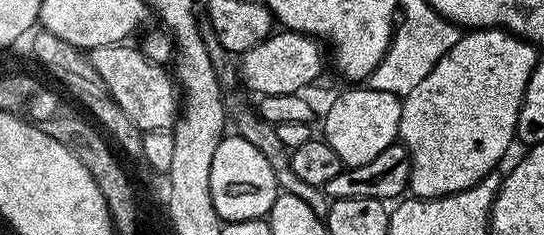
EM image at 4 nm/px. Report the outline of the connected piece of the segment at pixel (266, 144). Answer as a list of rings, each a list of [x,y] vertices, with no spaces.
[[[206,18],[200,19],[199,31],[201,32],[201,40],[205,43],[205,52],[208,53],[209,60],[212,61],[213,74],[216,76],[218,87],[221,88],[223,94],[223,107],[226,109],[232,127],[236,128],[234,131],[241,138],[248,140],[249,144],[253,144],[253,148],[257,148],[257,152],[261,152],[261,156],[265,156],[265,160],[269,160],[269,168],[273,168],[280,191],[293,196],[301,196],[301,200],[305,200],[305,204],[309,204],[309,208],[313,208],[313,212],[317,212],[320,216],[326,215],[329,205],[326,193],[320,187],[305,184],[305,180],[301,180],[293,173],[291,151],[287,149],[285,144],[281,144],[275,127],[260,117],[258,111],[253,107],[253,102],[250,102],[252,99],[242,84],[236,57],[220,44],[211,22]]]

